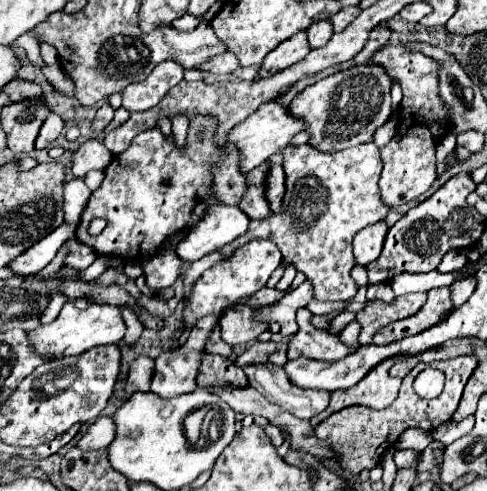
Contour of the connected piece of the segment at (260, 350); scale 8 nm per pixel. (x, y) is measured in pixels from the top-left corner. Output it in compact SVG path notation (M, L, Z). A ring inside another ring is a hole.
M255 341L243 355L239 355L237 357L237 365L239 367L243 367L243 365L249 365L249 363L267 363L267 359L269 359L269 355L273 353L277 349L277 343L275 341L265 341L265 343L261 343L261 341Z

